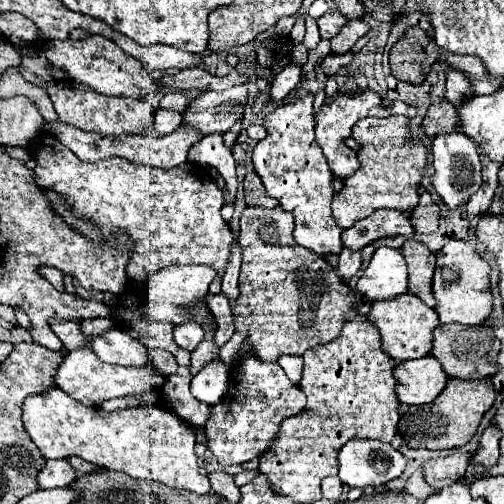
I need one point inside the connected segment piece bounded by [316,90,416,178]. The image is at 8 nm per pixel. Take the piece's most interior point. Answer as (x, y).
(333, 124)

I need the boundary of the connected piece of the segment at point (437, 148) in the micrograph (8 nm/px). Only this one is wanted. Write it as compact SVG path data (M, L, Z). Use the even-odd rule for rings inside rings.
M450 132L450 134L436 136L432 140L432 158L434 158L432 160L434 174L430 178L432 186L450 210L466 204L470 200L470 196L474 196L482 188L484 182L482 182L480 154L478 154L476 146L472 146L472 142L468 142L468 138L464 138L464 134Z

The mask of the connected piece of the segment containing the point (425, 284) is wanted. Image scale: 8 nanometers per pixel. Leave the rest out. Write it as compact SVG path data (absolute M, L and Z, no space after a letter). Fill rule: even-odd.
M406 240L400 248L406 266L408 266L408 292L418 296L424 304L434 308L432 298L432 270L434 270L434 254L416 240Z

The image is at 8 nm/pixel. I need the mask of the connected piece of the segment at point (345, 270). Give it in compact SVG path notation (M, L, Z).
M342 248L340 260L338 260L338 268L336 268L338 278L346 282L350 276L354 276L354 274L360 270L360 266L362 266L362 256L360 256L360 252L352 252L352 250Z

